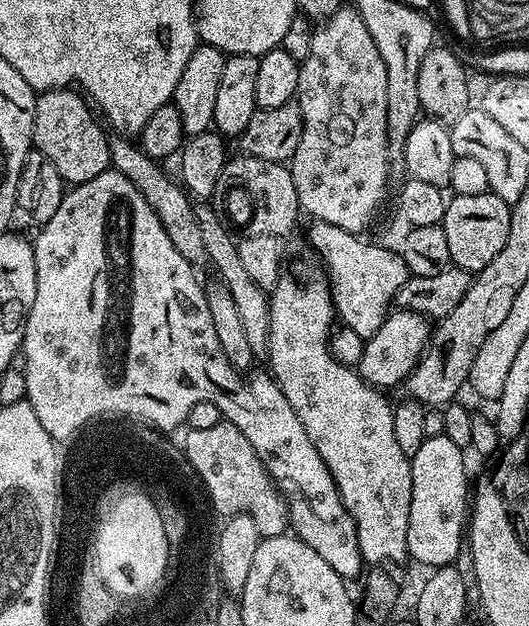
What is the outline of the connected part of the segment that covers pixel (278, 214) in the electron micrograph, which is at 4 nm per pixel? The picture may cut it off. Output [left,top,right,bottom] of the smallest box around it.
[223,153,301,237]

